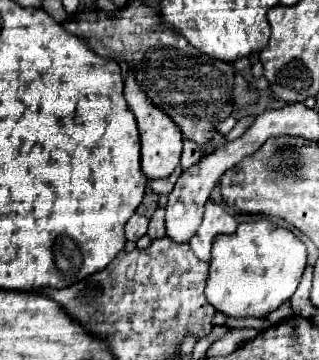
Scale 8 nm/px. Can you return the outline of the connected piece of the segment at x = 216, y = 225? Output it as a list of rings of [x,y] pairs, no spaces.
[[[208,202],[206,210],[204,210],[204,220],[202,220],[196,236],[188,244],[200,260],[208,262],[214,238],[220,234],[232,234],[236,230],[236,226],[238,226],[238,222],[234,220],[234,216],[230,216],[220,204]]]

